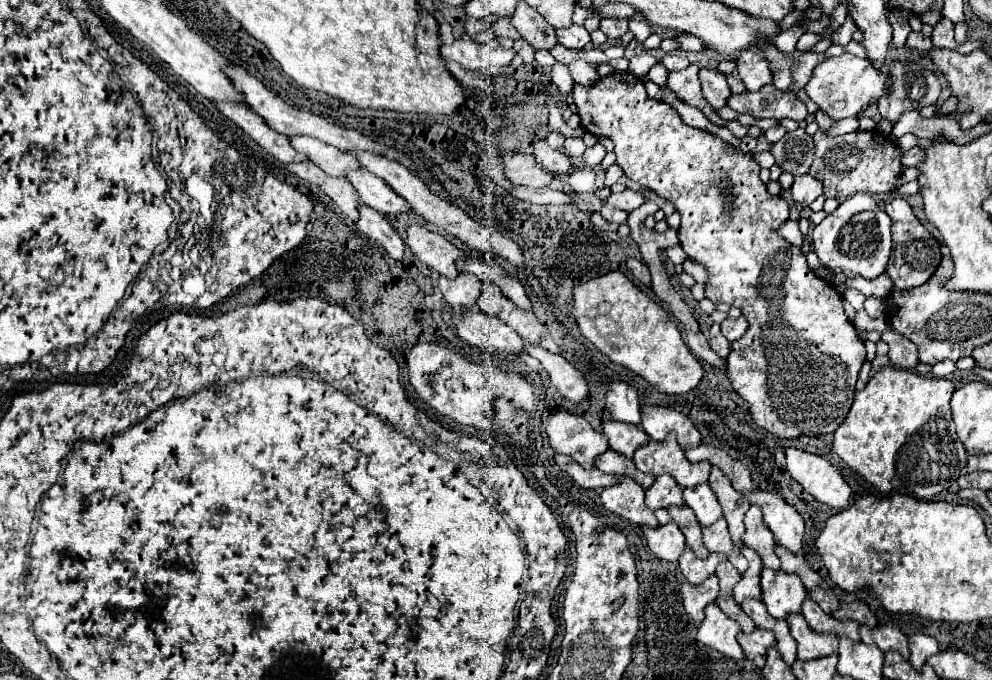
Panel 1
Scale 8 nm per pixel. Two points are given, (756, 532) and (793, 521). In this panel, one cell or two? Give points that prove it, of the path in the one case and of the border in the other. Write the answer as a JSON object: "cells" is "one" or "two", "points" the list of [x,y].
{"cells":"two","points":[[750,505],[760,508],[763,522],[773,533],[776,545]]}

